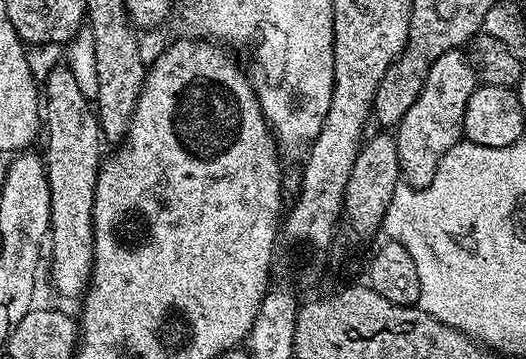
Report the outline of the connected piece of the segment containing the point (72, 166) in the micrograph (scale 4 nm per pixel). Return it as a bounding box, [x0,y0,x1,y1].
[42,67,102,298]

